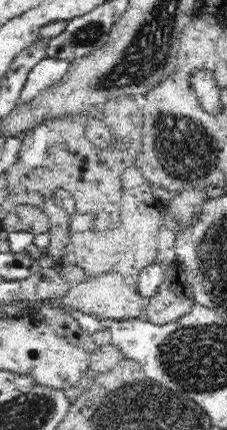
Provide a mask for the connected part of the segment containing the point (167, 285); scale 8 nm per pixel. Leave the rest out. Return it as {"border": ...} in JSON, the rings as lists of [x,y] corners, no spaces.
{"border":[[[166,272],[165,282],[163,280],[158,293],[151,296],[146,304],[148,322],[157,326],[173,322],[179,315],[190,312],[194,303],[193,288],[184,272]]]}

